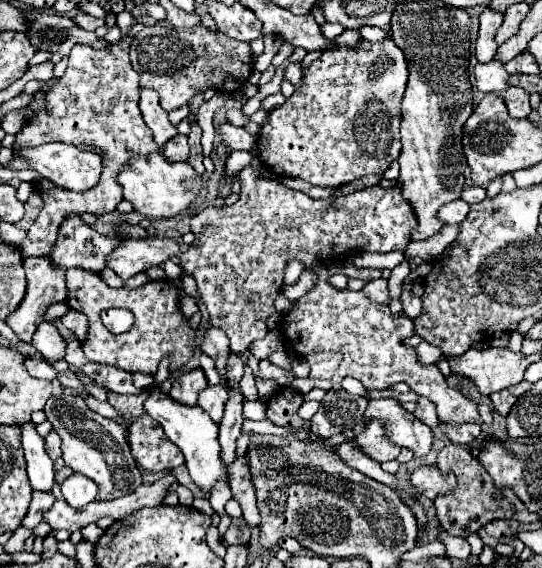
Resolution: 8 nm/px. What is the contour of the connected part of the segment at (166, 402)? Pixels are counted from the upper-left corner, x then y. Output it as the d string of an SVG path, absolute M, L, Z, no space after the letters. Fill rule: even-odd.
M152 388L148 400L144 402L144 410L148 416L158 420L166 432L166 436L182 450L186 458L186 466L190 470L190 478L194 484L204 492L210 494L214 484L220 480L230 480L228 478L228 466L220 458L220 444L218 444L218 428L210 420L210 416L200 408L200 406L184 406L174 402L168 394L162 394L158 388Z

